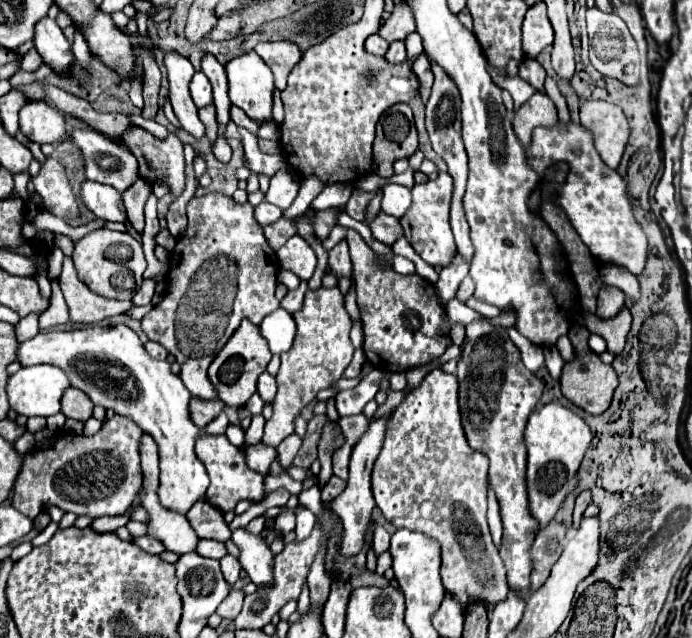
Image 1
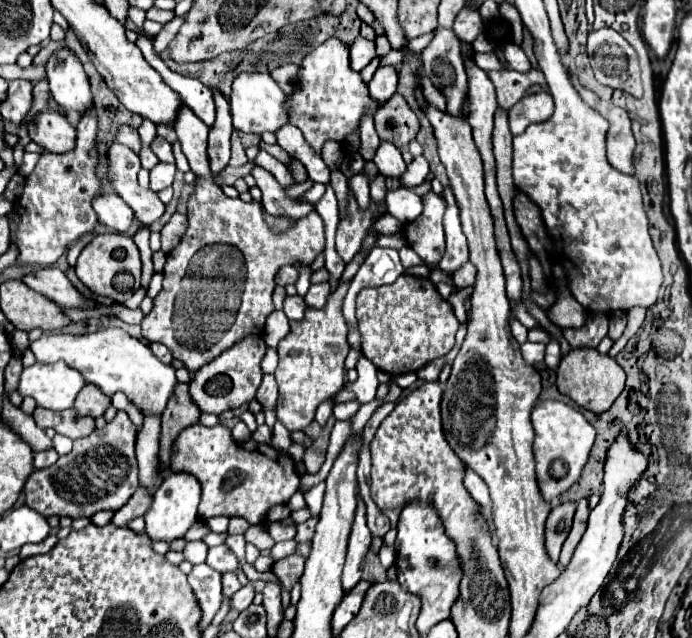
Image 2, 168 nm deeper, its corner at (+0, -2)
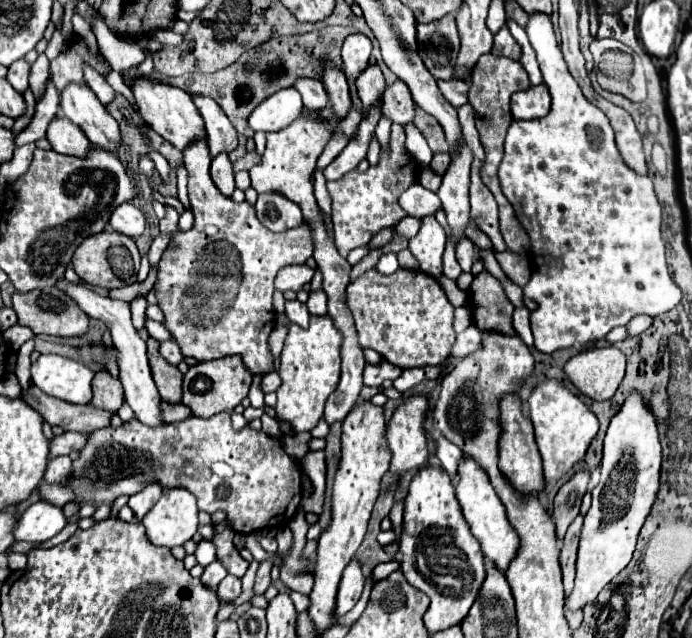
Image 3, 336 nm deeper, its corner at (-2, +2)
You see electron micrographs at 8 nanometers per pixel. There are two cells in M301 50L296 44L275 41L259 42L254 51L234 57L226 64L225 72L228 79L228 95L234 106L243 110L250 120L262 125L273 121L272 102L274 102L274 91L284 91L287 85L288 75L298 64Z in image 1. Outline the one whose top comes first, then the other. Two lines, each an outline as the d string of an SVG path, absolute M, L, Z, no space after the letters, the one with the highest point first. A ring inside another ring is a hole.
M260 41L255 45L254 50L272 70L277 90L284 91L290 71L300 61L300 48L296 44L285 41Z
M256 51L234 57L226 64L225 72L228 79L228 95L232 104L243 110L250 120L260 125L273 121L272 102L274 102L274 91L276 90L275 80L272 70L256 54Z

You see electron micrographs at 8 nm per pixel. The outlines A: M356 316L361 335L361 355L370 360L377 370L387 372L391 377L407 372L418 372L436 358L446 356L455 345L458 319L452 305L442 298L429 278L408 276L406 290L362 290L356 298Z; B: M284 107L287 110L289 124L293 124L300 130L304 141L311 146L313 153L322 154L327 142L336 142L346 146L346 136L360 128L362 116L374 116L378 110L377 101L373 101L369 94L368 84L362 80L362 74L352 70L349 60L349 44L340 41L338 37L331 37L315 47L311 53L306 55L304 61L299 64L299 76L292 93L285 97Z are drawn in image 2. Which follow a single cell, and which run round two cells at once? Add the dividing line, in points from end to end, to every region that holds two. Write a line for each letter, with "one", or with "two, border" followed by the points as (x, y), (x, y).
A: one
B: one

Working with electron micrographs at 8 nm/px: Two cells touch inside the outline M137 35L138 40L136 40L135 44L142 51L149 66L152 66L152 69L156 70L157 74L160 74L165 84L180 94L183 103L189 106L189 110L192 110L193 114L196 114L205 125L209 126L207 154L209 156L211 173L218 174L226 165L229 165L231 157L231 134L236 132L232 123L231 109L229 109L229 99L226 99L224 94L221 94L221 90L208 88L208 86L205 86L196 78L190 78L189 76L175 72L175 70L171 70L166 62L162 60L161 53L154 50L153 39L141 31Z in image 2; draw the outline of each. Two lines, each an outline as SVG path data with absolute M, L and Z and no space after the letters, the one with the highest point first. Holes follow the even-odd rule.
M141 31L137 35L138 40L135 44L142 51L149 66L160 74L165 84L180 94L183 103L189 106L189 110L192 110L193 114L196 114L205 125L212 127L215 122L215 103L211 88L196 78L190 78L171 70L162 60L161 53L154 50L153 39Z
M211 89L215 103L215 122L209 127L207 154L211 173L218 174L229 165L231 157L231 134L235 133L232 123L229 99L221 94L221 90Z

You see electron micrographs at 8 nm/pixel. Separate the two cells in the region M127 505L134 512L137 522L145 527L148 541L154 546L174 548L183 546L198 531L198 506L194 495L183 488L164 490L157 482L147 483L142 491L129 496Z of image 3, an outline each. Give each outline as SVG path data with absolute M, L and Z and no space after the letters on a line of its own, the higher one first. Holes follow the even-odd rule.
M157 482L147 483L146 487L143 487L142 491L138 491L137 494L129 496L127 505L134 512L137 522L143 522L144 516L148 514L150 509L153 509L159 498L162 497L163 489Z
M183 488L164 490L141 522L154 546L183 546L198 531L199 509L194 495Z

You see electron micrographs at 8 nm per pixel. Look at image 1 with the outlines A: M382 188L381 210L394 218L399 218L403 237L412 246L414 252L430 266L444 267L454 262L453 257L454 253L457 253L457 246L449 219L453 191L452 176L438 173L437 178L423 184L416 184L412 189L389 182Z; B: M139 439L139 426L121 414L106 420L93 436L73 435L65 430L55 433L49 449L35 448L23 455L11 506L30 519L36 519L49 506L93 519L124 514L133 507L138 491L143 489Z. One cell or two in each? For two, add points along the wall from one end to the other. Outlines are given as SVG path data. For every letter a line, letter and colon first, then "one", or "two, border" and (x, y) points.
A: two, border (411, 189), (411, 204), (405, 214), (399, 219)
B: one

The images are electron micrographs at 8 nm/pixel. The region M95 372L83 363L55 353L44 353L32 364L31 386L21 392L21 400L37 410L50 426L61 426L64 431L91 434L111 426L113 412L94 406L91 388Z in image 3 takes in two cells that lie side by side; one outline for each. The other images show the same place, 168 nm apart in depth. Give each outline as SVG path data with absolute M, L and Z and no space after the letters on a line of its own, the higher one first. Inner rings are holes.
M44 353L32 364L31 384L53 398L59 398L71 404L91 404L93 397L91 383L94 375L94 371L79 361L64 358L55 353Z
M31 385L21 392L21 400L37 410L50 426L61 426L64 431L91 434L111 426L113 412L102 410L91 404L71 404L59 398L48 396Z

